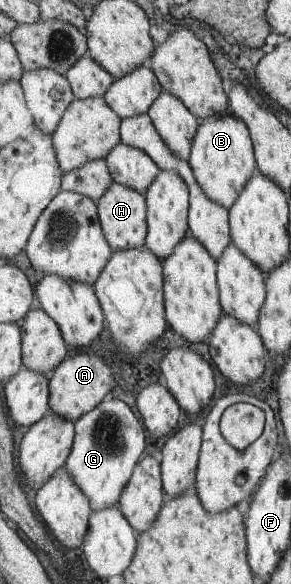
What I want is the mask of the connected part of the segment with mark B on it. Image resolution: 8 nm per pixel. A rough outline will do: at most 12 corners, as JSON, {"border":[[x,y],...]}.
{"border":[[200,120],[188,162],[229,210],[257,169],[248,126]]}

